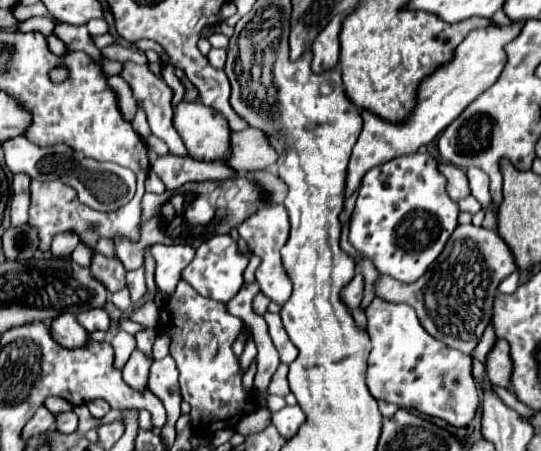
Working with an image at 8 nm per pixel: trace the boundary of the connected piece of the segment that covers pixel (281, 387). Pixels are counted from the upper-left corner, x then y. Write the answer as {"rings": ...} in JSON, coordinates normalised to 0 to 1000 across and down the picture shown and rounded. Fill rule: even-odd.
{"rings":[[[516,809],[516,818],[508,823],[505,840],[501,840],[501,854],[497,854],[497,871],[505,876],[519,876],[519,880],[530,880],[538,871],[534,863],[534,849],[530,849],[530,809]]]}

